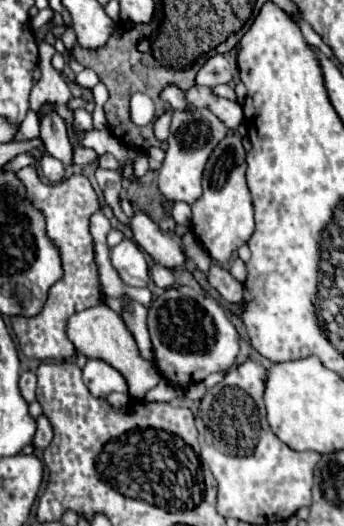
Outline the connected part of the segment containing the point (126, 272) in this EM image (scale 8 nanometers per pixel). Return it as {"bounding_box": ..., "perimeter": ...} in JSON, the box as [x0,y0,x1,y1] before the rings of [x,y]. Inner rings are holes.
{"bounding_box":[112,239,148,287],"perimeter":[[[124,239],[112,249],[112,265],[120,273],[122,281],[132,287],[146,287],[148,285],[148,263],[144,251],[132,241]]]}

